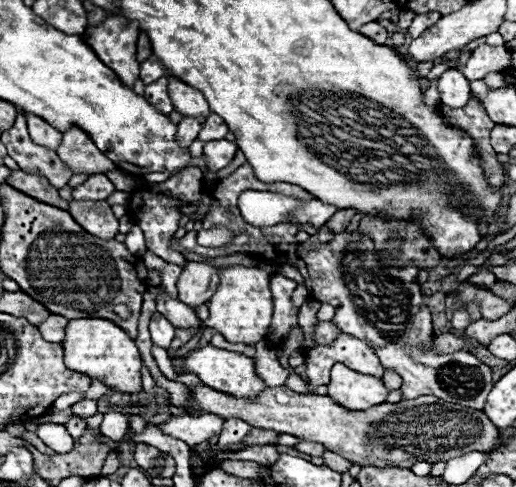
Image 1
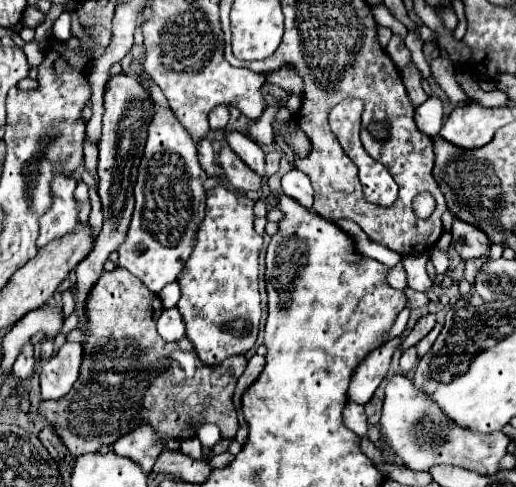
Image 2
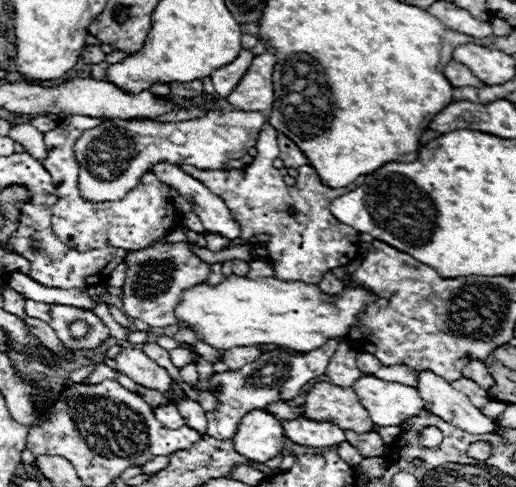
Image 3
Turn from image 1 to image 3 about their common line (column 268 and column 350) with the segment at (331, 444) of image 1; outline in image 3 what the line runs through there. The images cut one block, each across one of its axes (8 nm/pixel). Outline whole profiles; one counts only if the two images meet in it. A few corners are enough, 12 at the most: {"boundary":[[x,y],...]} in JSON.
{"boundary":[[308,390],[304,414],[360,434],[374,428],[354,390]]}

